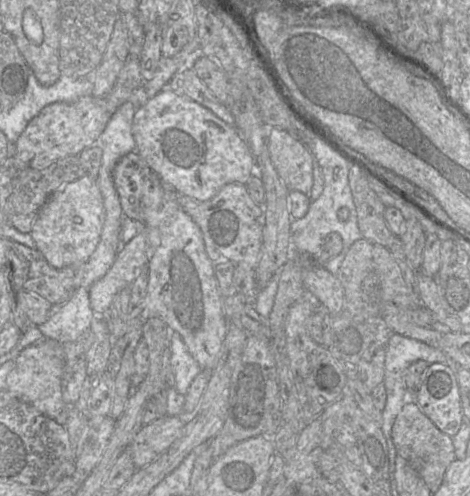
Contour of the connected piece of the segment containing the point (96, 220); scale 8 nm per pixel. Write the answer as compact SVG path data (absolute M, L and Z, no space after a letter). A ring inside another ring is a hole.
M88 175L55 191L40 209L30 232L48 264L57 269L83 265L95 251L103 229L103 198L96 180Z

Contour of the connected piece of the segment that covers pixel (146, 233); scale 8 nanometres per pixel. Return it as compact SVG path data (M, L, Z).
M145 227L141 233L121 246L114 263L109 271L99 280L94 282L89 290L89 299L92 310L96 315L108 315L111 303L115 296L124 288L131 286L132 282L144 271L148 275L148 264L155 250L161 242L159 229Z

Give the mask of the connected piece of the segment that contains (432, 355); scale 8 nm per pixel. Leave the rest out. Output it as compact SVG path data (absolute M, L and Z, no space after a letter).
M394 333L385 346L385 367L384 367L384 381L383 385L386 390L386 404L382 411L382 431L386 438L389 456L389 476L394 478L397 450L392 438L392 428L395 419L404 404L407 402L407 390L405 387L405 371L414 362L424 360L429 364L442 363L448 366L453 366L454 362L450 360L442 351L431 347L423 342L404 337L400 334Z

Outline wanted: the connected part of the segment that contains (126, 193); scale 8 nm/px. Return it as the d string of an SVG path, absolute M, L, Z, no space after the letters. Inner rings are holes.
M136 151L123 156L112 172L124 216L143 223L141 198L153 181L161 179Z

